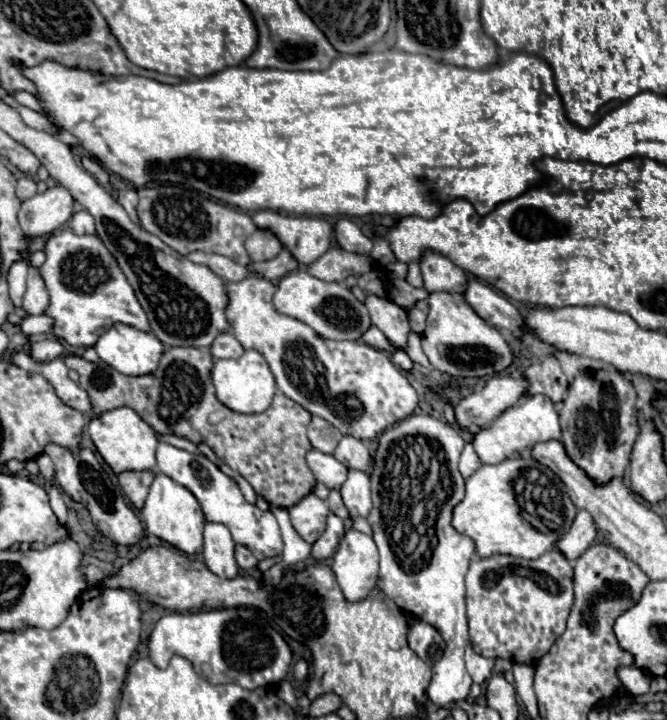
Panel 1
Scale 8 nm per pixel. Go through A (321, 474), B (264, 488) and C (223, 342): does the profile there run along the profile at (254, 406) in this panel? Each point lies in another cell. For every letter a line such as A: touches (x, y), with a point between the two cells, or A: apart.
A: apart
B: touches (227, 406)
C: touches (230, 358)

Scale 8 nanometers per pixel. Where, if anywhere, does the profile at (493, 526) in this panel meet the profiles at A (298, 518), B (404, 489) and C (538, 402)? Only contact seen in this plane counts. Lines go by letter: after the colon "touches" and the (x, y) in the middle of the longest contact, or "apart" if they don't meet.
A: apart
B: touches (458, 530)
C: touches (502, 460)

